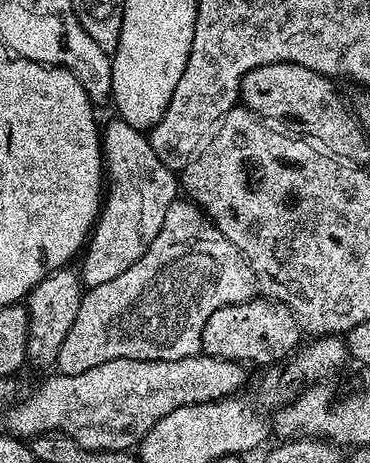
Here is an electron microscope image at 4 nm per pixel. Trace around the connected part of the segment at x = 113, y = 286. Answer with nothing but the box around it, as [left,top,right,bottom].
[57,199,256,375]

